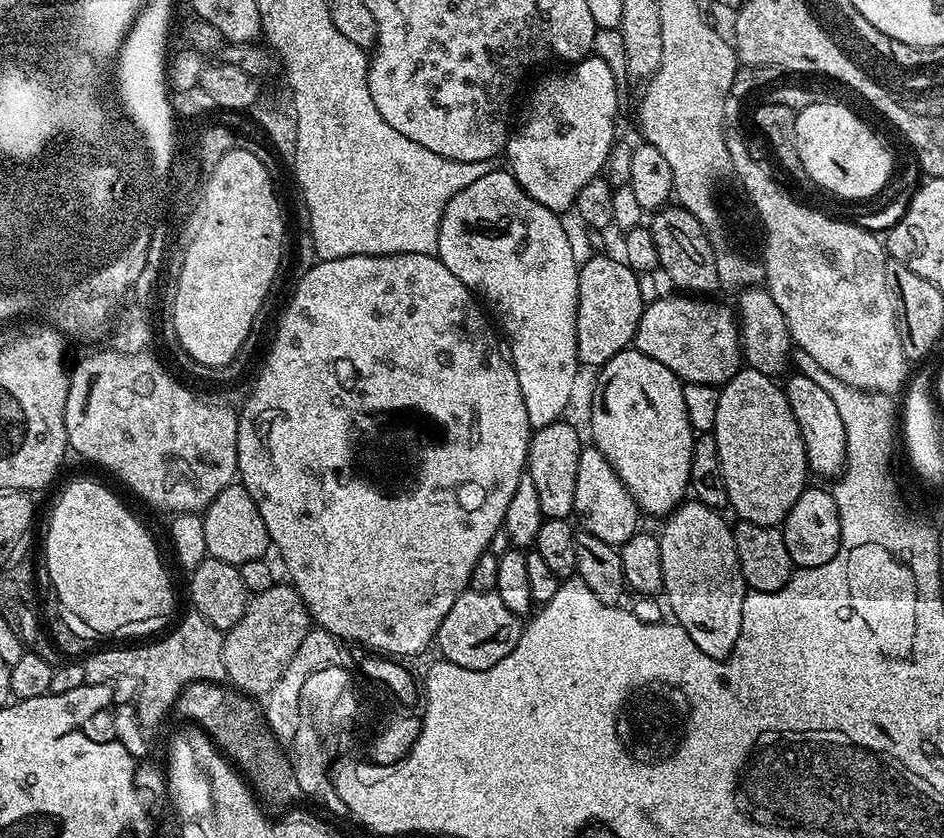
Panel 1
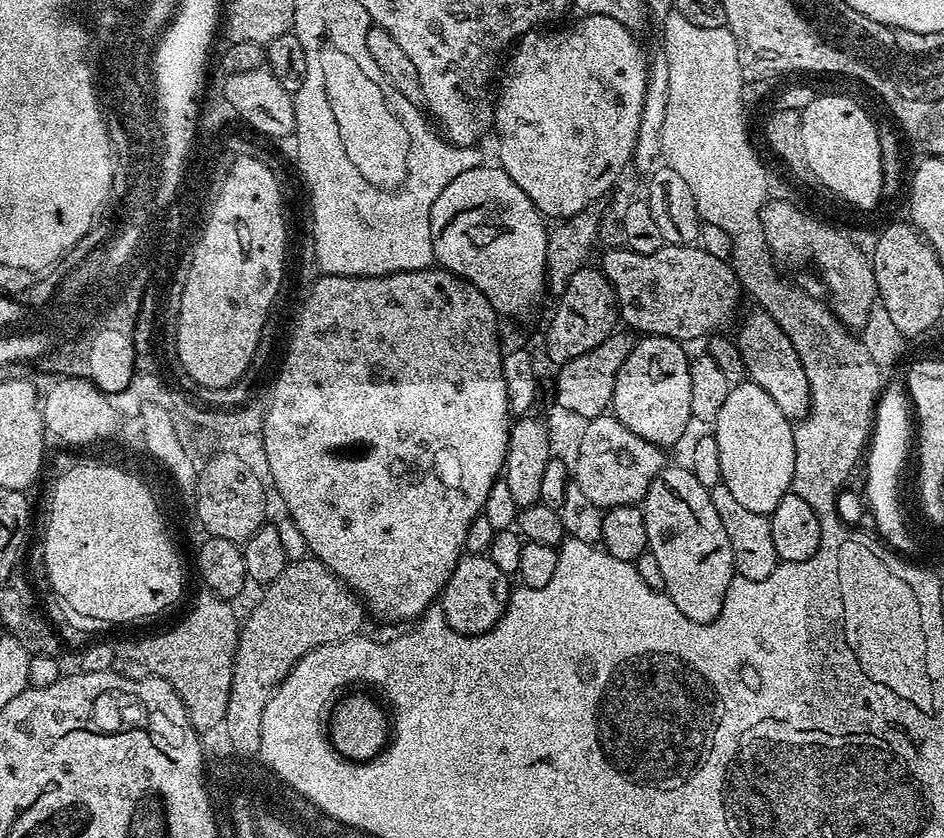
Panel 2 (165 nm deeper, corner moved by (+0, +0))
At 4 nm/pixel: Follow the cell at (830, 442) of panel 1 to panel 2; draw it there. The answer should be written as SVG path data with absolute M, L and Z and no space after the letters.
M763 310L752 312L744 320L744 326L740 333L734 336L734 341L741 352L742 360L745 362L747 379L752 380L774 402L782 414L793 422L805 420L810 410L810 381L806 379L806 370L802 370L802 358L798 358L798 350L794 350L794 342L782 334L778 322L770 318L770 314Z

